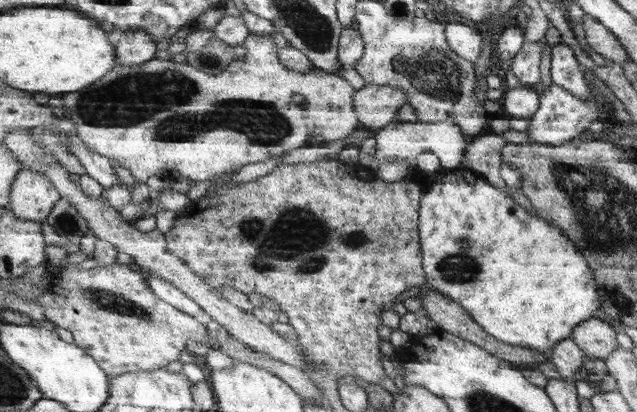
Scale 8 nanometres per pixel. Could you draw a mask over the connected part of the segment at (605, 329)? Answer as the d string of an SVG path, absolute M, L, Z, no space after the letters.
M596 317L588 322L582 322L575 329L572 339L589 357L604 360L611 357L619 346L614 326Z

